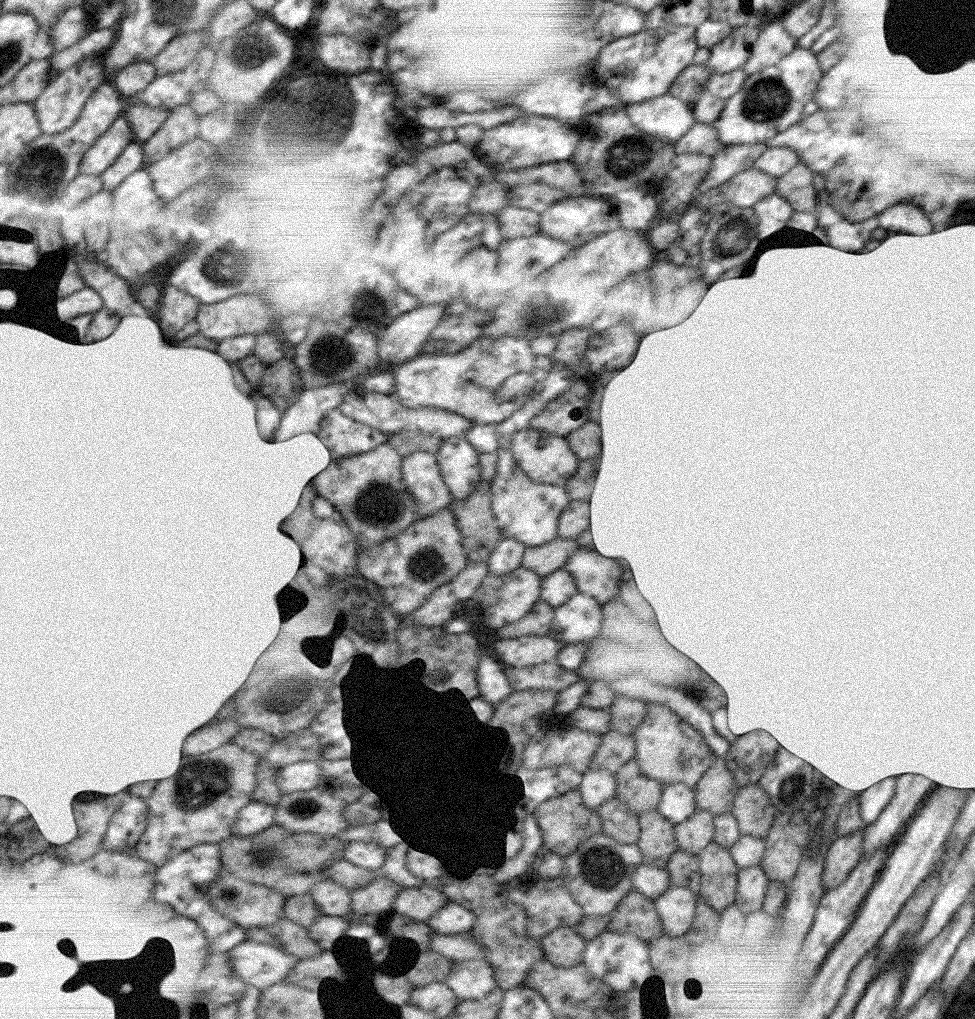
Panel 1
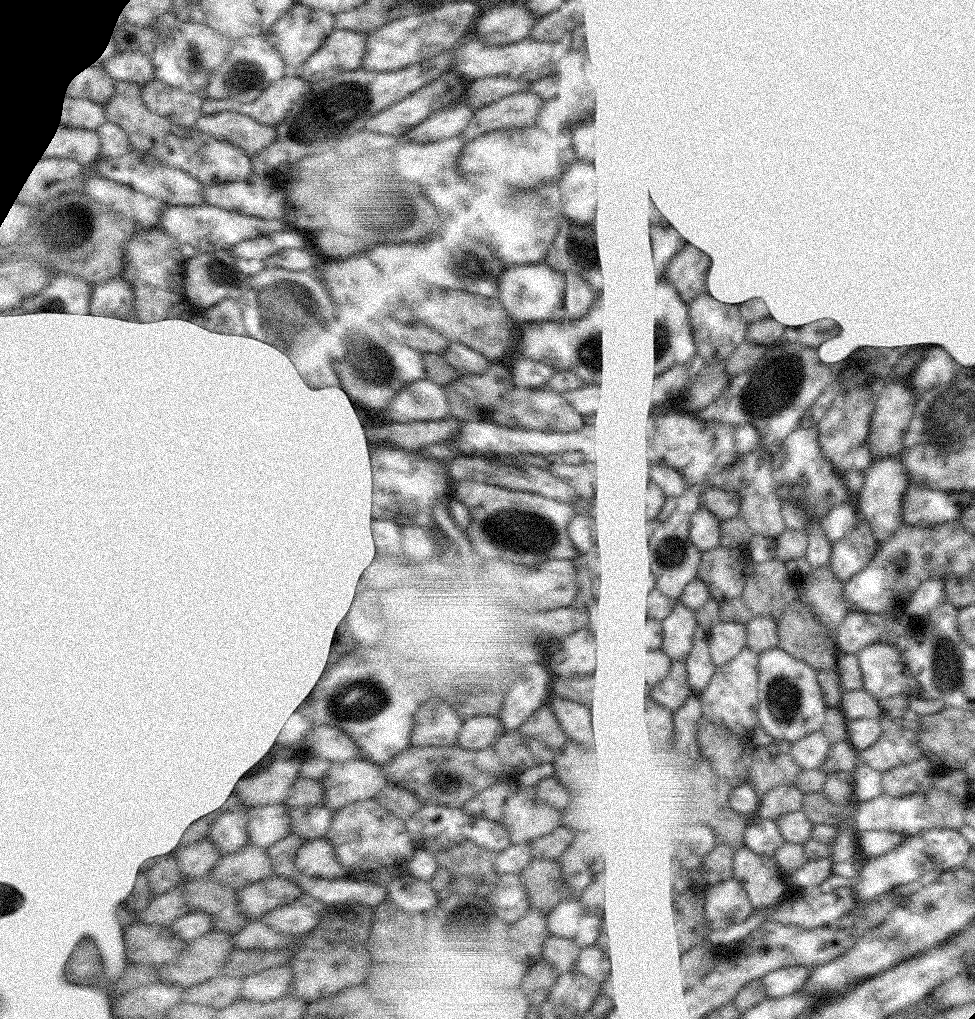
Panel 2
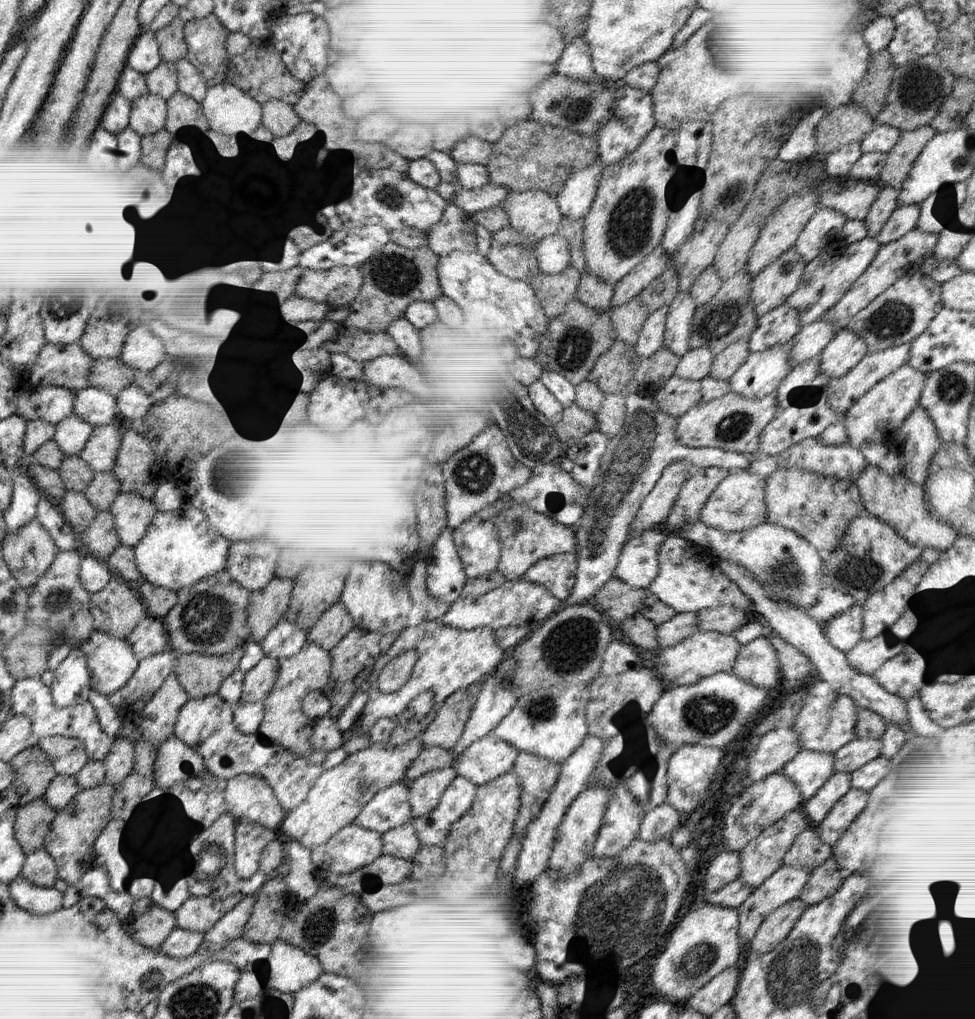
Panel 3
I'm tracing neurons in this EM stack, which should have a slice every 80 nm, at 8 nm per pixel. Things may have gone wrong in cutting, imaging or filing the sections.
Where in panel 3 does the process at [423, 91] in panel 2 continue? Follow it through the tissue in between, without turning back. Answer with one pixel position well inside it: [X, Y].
[841, 816]

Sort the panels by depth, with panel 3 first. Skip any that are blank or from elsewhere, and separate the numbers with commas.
3, 1, 2

